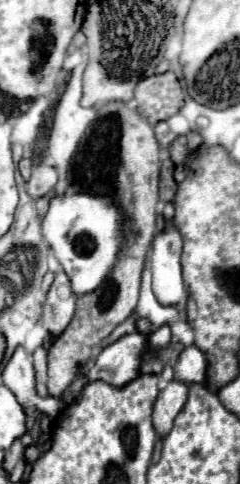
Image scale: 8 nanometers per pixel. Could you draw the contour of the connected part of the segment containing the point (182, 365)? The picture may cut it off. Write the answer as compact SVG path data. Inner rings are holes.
M195 346L183 348L183 352L179 354L173 372L175 372L175 380L185 382L185 384L193 384L193 382L205 382L205 368L207 368L207 358L203 356L203 352Z

